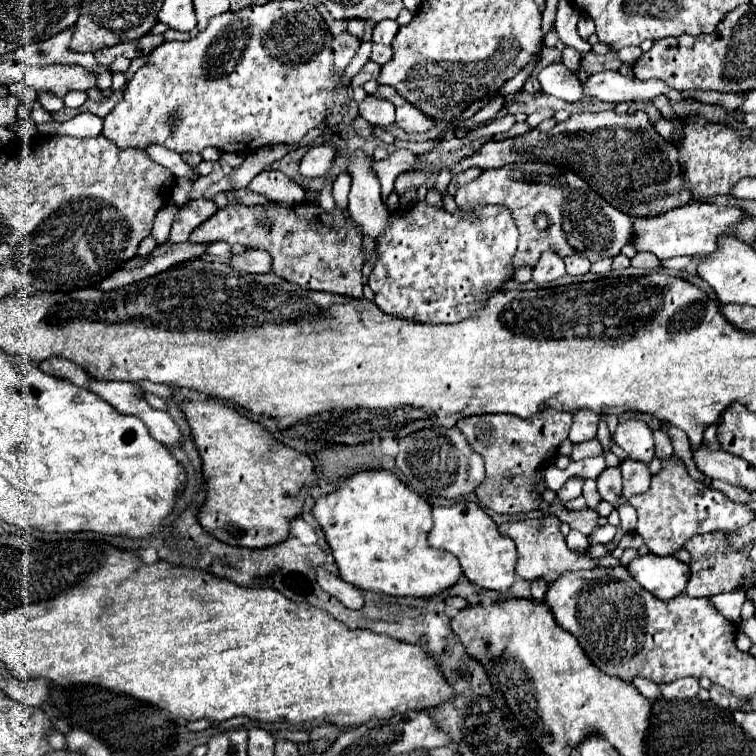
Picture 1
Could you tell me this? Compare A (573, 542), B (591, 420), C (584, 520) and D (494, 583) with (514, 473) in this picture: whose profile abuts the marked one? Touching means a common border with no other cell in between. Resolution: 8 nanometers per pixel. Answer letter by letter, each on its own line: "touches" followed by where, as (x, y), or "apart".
A: apart
B: touches (570, 426)
C: apart
D: touches (480, 505)

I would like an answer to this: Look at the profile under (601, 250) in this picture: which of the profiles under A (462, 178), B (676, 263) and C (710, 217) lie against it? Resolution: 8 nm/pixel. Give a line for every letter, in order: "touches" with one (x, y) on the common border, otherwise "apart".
A: touches (467, 183)
B: apart
C: touches (632, 230)

